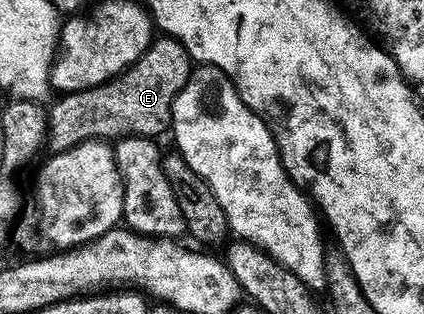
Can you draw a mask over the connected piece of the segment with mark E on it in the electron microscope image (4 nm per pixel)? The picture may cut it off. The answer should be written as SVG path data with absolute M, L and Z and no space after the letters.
M159 36L143 56L121 75L95 88L60 95L47 112L47 144L54 152L65 151L78 142L113 140L134 134L157 138L172 127L173 102L193 67L190 54L175 39Z

